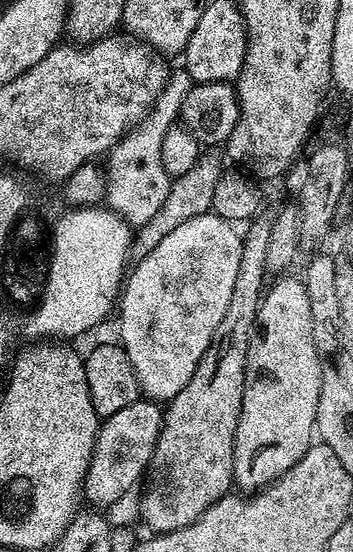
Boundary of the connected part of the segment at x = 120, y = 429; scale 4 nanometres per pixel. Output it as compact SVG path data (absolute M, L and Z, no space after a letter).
M141 398L135 400L130 406L118 410L118 414L107 417L100 425L100 432L96 436L96 445L92 451L92 461L88 467L88 473L84 479L82 489L83 499L89 500L89 505L100 506L96 504L116 504L132 487L139 485L143 481L148 464L152 461L154 446L158 442L158 434L164 425L164 414L161 405L157 401Z

